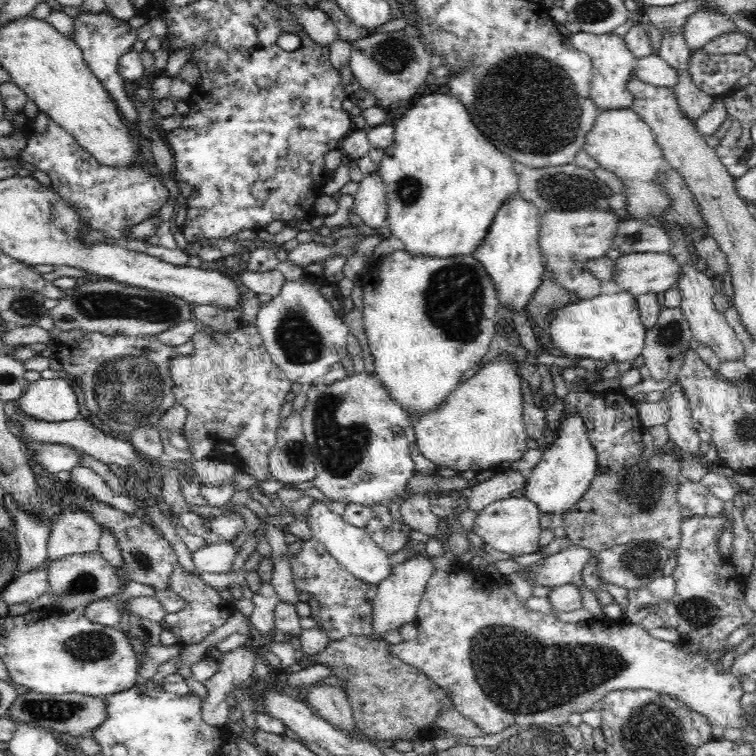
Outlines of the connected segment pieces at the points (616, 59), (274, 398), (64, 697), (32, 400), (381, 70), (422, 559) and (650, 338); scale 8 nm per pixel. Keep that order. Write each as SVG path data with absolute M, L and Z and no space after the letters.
M580 31L577 34L569 35L567 41L574 49L589 54L589 57L593 60L590 97L598 108L598 112L631 108L633 97L627 91L625 85L630 79L630 74L633 74L631 64L634 62L635 56L627 48L624 38L619 38L613 33L594 35Z
M242 324L226 334L214 332L210 335L200 329L194 334L192 342L192 354L176 355L169 362L175 404L182 404L188 410L181 435L190 443L192 457L197 461L203 458L230 461L257 482L271 480L268 454L276 446L276 431L281 423L280 410L293 382L272 362L254 324Z
M21 689L18 698L8 708L7 717L24 722L35 728L57 731L65 736L90 735L108 717L106 700L103 697L88 696L71 692L68 694L42 694L30 689Z
M66 375L57 378L41 376L26 385L17 402L26 416L44 422L64 422L82 418L85 411L78 405L73 386L74 383Z
M380 26L376 33L352 42L348 68L355 74L362 88L376 99L376 107L386 111L401 100L409 102L432 72L431 54L417 38L412 28L392 30L392 26Z
M429 554L408 557L404 562L396 564L390 576L378 585L372 611L374 634L384 636L389 630L398 630L404 624L414 622L428 580L436 572L434 565L430 562L431 557Z
M664 307L659 312L656 324L646 332L641 355L652 378L664 380L672 362L694 344L689 322L682 315L682 309Z

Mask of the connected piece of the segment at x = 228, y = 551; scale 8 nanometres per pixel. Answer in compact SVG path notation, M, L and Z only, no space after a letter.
M212 543L191 553L192 562L198 570L211 574L229 573L236 556L232 543Z

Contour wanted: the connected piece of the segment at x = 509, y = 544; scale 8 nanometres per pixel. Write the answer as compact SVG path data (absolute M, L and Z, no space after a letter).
M521 493L511 498L494 502L486 506L476 516L472 530L481 538L483 545L488 545L498 552L506 552L512 556L524 556L537 552L540 532L540 511L536 504L526 499Z

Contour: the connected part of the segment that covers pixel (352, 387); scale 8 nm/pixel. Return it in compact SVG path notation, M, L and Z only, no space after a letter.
M375 372L347 375L334 384L317 381L306 387L307 401L301 410L305 442L310 446L316 470L314 487L320 489L330 501L344 505L360 504L366 507L387 506L396 520L402 522L400 506L411 498L408 482L416 473L409 447L416 443L415 432L407 412L404 412Z

